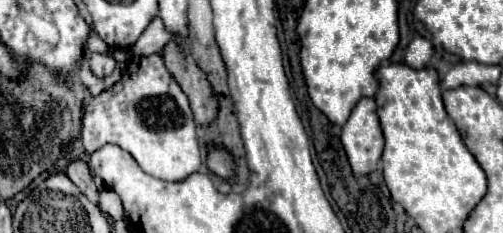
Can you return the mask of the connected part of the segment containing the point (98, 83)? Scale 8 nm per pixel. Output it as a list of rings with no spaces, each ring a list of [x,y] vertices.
[[[88,49],[84,50],[81,59],[78,61],[78,75],[93,96],[99,95],[99,93],[109,89],[116,82],[121,79],[124,70],[127,68],[127,63],[117,63],[115,70],[109,75],[109,77],[98,78],[91,72],[88,64],[88,60],[91,56],[91,52]]]

